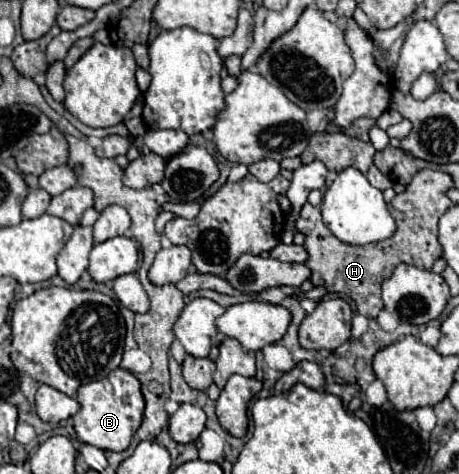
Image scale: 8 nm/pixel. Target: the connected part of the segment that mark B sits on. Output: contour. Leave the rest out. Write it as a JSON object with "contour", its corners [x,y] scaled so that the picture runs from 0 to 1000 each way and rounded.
{"contour":[[[268,776],[246,781],[224,802],[172,814],[168,848],[176,852],[176,865],[159,878],[159,903],[168,911],[168,928],[242,954],[268,954],[285,937],[285,924],[298,911],[316,865],[316,844],[307,831],[303,802]]]}

